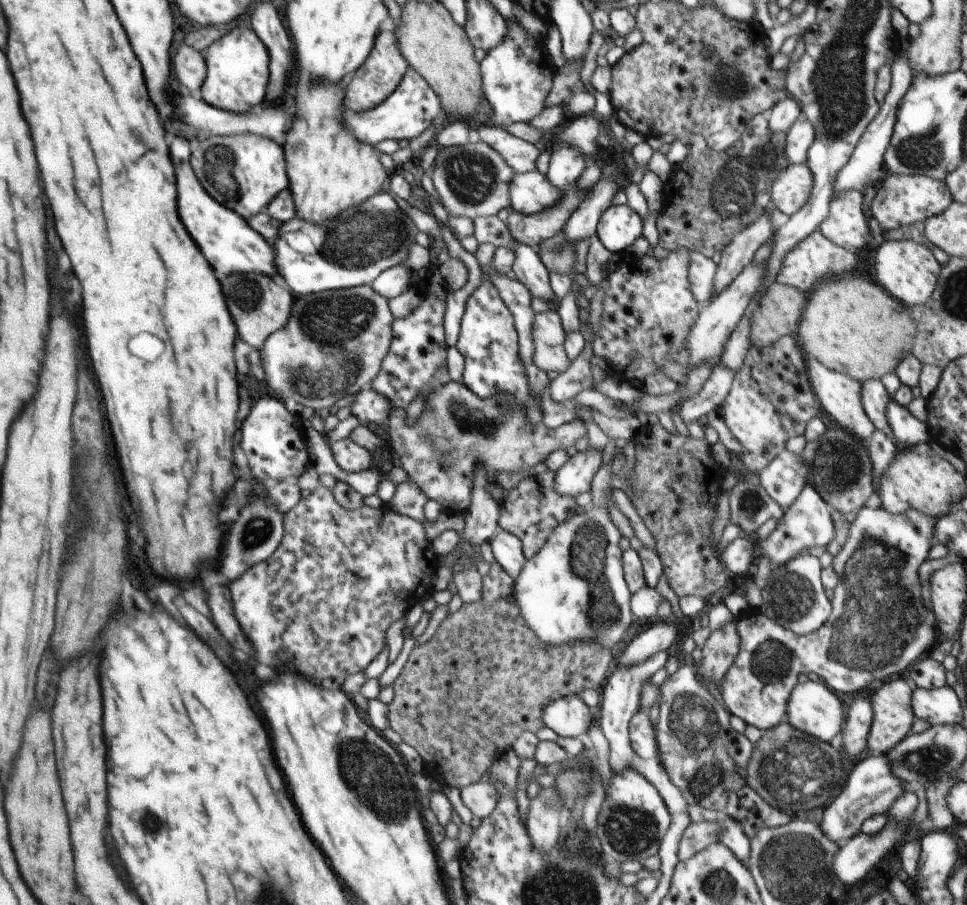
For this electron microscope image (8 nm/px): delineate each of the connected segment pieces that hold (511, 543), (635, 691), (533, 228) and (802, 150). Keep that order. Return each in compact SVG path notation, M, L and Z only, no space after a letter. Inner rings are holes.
M500 529L488 543L492 546L496 562L504 567L513 580L516 580L527 561L522 541L517 536Z
M658 651L645 661L639 662L639 664L629 667L620 665L614 674L612 674L612 677L608 679L606 687L600 691L602 706L596 710L596 713L599 716L599 725L601 726L602 734L604 734L609 742L609 761L614 774L624 772L631 766L632 758L636 756L629 739L629 724L631 718L642 710L639 702L643 684L645 681L648 681L656 671L664 667L668 657L668 651Z
M572 186L563 192L558 204L533 215L525 215L512 210L506 222L508 230L519 243L537 249L543 240L563 230L572 211L587 195L587 192Z
M800 115L786 133L787 161L790 164L806 162L808 149L815 141L814 125L804 115Z

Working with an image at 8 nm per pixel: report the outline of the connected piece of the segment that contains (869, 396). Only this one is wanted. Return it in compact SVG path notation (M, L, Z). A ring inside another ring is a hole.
M868 379L862 382L862 404L866 414L876 429L893 438L893 430L887 421L886 409L892 400L880 379Z

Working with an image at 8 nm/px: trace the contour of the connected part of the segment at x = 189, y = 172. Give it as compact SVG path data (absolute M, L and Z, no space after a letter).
M176 138L170 144L170 158L176 170L176 186L178 186L178 214L190 232L192 240L204 252L206 260L214 268L216 276L228 276L232 272L260 273L279 280L279 272L275 263L275 248L271 242L249 226L242 218L226 205L208 196L200 184L194 170L190 166L190 144L184 138Z

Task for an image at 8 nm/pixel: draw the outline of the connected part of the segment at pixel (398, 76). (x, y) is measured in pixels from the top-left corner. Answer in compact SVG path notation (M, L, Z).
M380 31L368 58L356 70L356 76L353 76L353 80L346 86L347 91L343 103L347 110L353 113L361 113L376 108L398 88L409 68L408 61L405 56L402 56L398 48L395 32Z

